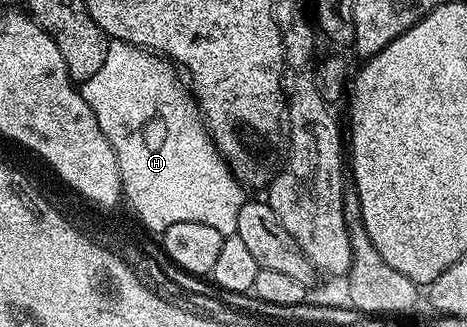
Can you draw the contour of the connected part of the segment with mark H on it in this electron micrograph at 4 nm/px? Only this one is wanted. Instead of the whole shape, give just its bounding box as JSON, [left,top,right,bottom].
[81,40,245,237]

